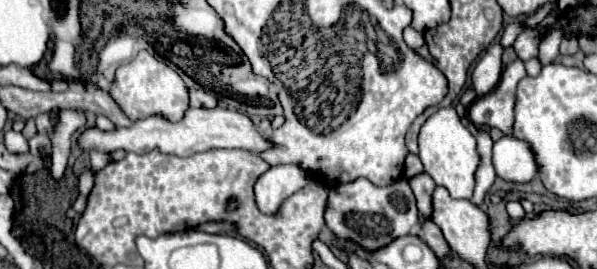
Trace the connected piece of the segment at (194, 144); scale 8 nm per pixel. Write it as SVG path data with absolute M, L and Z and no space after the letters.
M190 108L188 114L180 122L164 122L164 118L144 118L144 120L136 120L134 126L130 128L116 128L114 132L100 132L98 128L86 130L80 136L80 146L88 150L96 148L102 152L126 150L126 152L136 152L136 154L148 154L152 150L162 150L174 156L192 156L196 152L206 152L212 148L240 148L240 150L260 154L268 148L274 148L276 144L264 138L258 132L258 128L252 124L252 120L238 110Z

